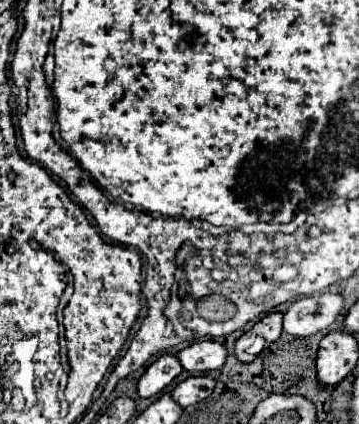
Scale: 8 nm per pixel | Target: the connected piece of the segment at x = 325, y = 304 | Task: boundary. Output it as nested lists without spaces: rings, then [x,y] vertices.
[[[319,292],[307,298],[297,298],[287,308],[283,330],[291,336],[311,336],[327,330],[343,310],[339,292]]]

